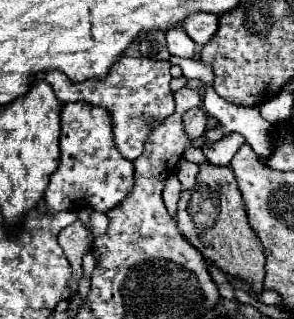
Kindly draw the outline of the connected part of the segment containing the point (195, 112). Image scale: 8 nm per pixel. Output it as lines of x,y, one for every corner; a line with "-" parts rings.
200,107
190,109
190,111
184,113
184,131
186,131
186,135
188,135
192,141
198,139
198,137
204,133
204,129
206,129
206,119
208,119
208,115
206,115

